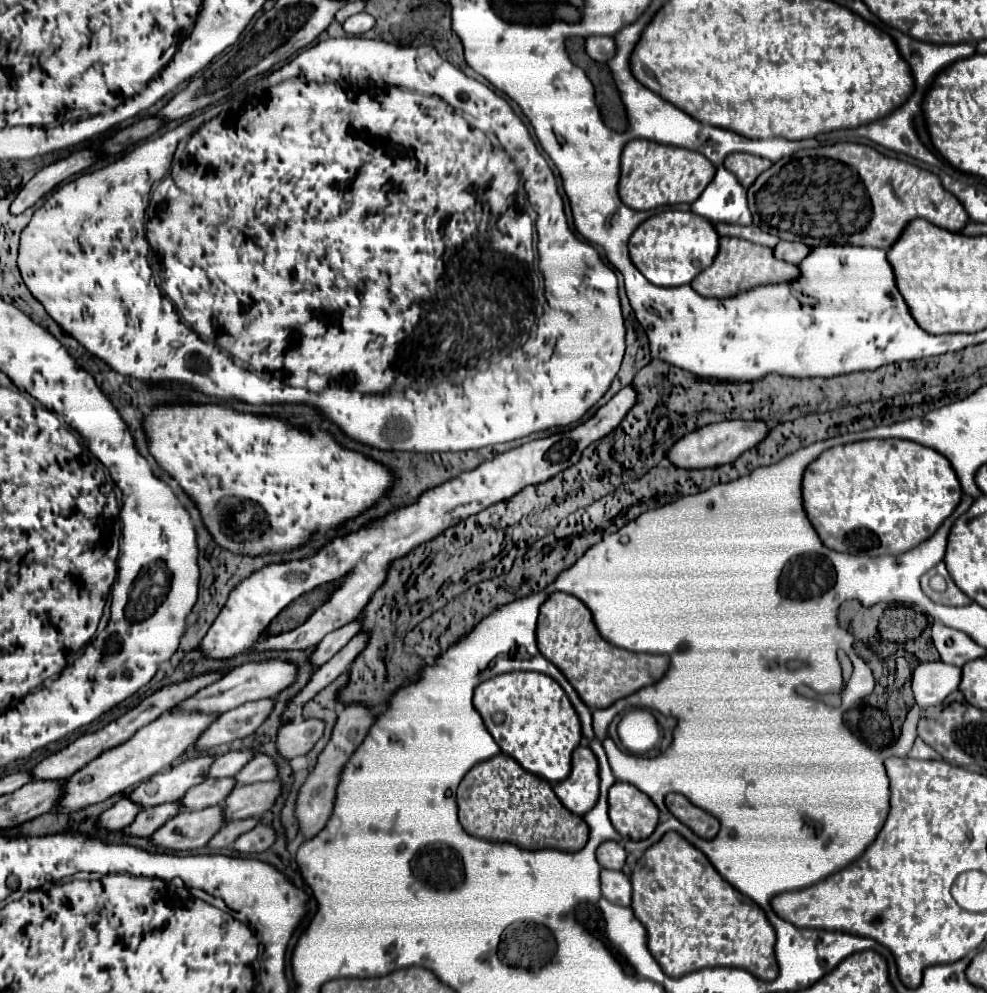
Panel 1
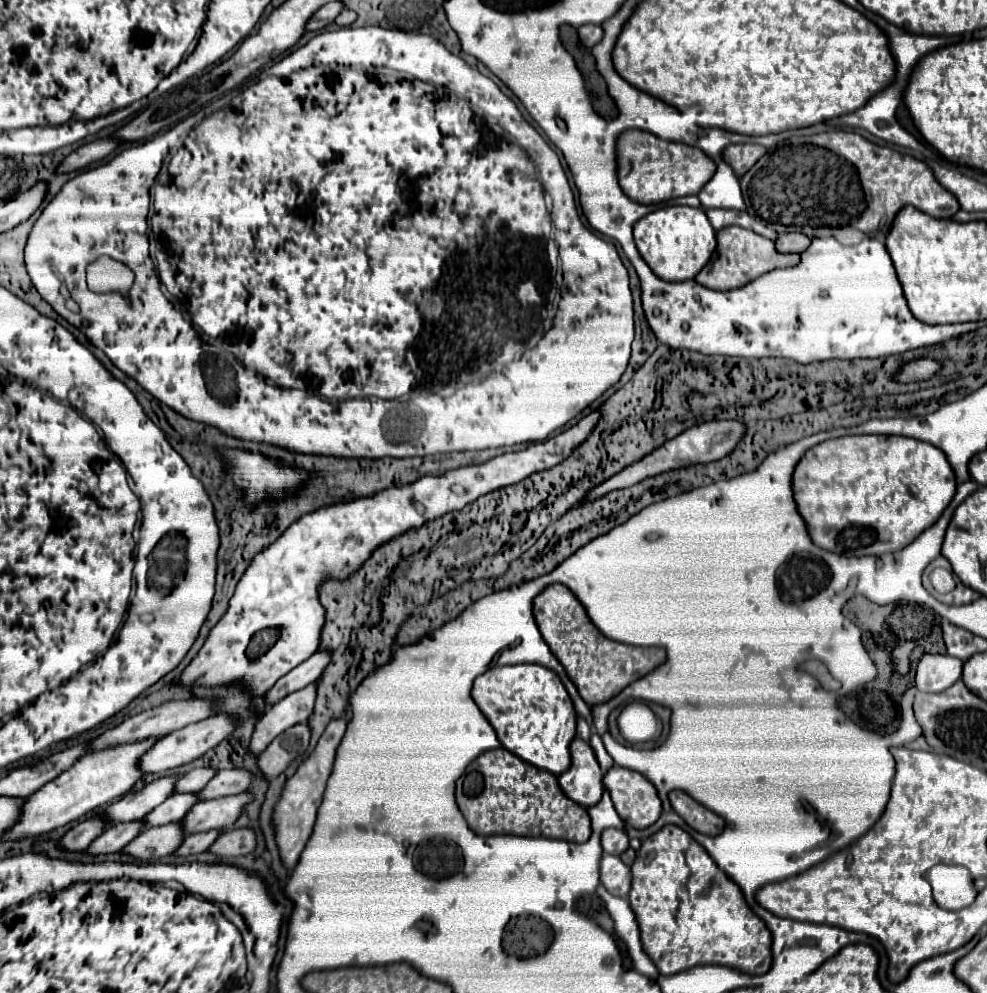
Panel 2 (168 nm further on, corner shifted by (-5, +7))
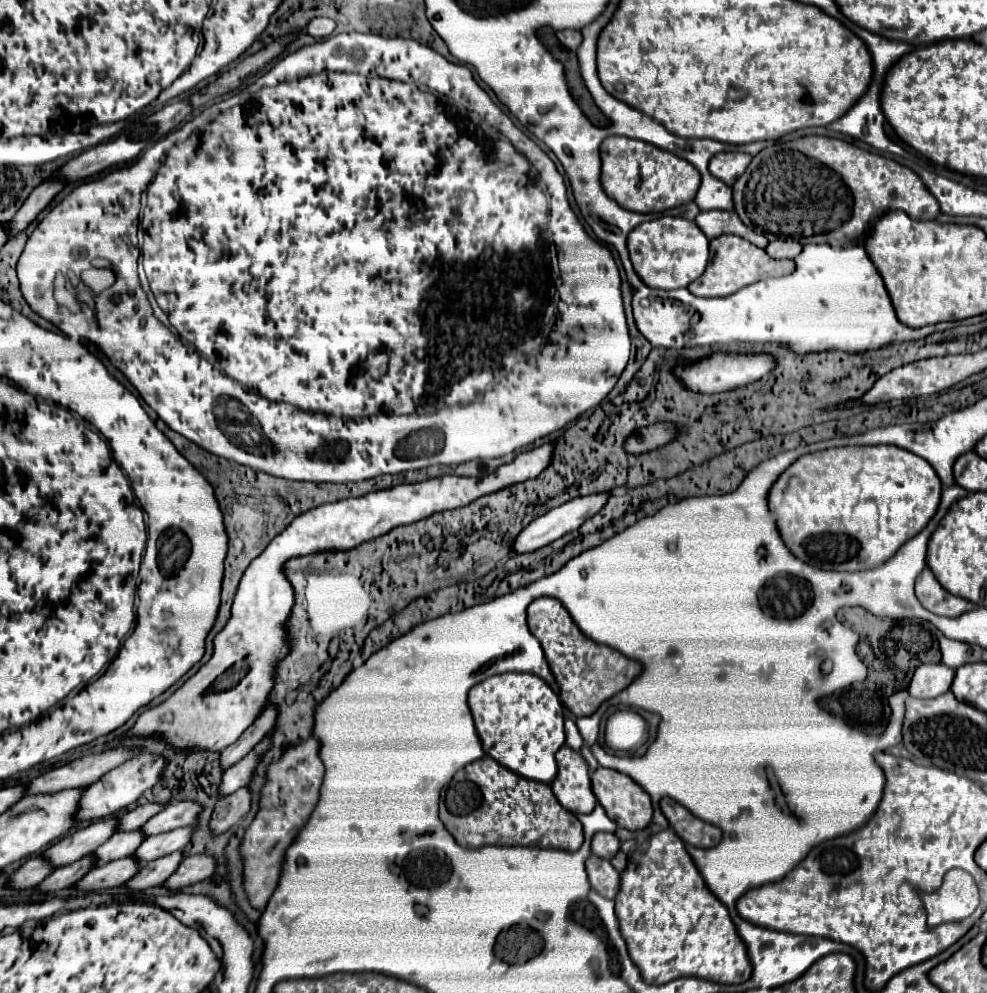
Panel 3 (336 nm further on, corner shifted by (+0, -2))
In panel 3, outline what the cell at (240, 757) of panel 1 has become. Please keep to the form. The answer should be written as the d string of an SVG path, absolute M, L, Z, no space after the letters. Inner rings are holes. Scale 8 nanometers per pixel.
M145 803L135 807L133 811L119 817L119 831L131 831L143 827L143 823L147 823L147 819L157 815L163 807L167 807L167 803Z

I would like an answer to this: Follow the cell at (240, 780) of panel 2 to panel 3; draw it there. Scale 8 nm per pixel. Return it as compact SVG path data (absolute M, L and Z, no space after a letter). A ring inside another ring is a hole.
M195 801L171 803L161 813L151 817L143 825L143 831L145 835L157 835L157 833L165 833L183 825L191 825L195 819L199 819L199 805Z

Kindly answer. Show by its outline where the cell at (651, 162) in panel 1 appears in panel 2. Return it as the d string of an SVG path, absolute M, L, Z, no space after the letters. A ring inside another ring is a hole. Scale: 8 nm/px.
M624 130L616 140L618 182L624 194L640 204L660 204L672 198L698 194L716 172L716 164L700 150L662 140L644 130Z

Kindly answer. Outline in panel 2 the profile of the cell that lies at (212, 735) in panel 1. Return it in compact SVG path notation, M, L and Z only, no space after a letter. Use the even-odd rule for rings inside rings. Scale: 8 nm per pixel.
M218 714L218 716L210 716L206 720L200 720L196 724L190 724L182 730L176 730L164 738L160 738L152 748L148 748L138 758L138 768L146 776L146 774L160 774L160 772L184 766L184 764L200 758L202 754L206 754L210 748L214 748L224 738L228 738L228 734L232 734L232 726L236 726L236 722L228 714Z

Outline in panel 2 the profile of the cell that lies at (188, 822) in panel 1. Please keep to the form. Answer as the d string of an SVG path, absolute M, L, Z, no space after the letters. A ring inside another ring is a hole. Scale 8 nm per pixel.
M164 824L156 828L146 828L140 832L130 844L122 848L122 854L134 856L142 862L156 862L168 854L172 854L184 840L180 832L180 824Z

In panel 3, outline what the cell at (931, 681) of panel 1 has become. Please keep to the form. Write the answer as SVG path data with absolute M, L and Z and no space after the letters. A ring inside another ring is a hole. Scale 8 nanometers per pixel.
M943 663L937 665L921 665L915 669L913 679L909 683L909 695L917 699L933 699L951 689L953 669Z

